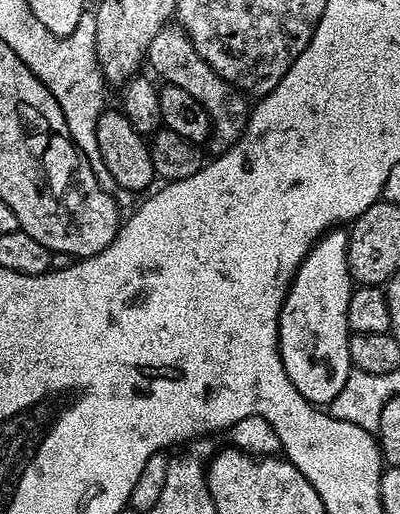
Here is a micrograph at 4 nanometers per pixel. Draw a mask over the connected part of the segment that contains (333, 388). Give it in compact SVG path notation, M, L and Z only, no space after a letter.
M327 230L311 246L291 282L279 312L279 354L285 375L312 405L327 407L345 385L353 366L349 355L352 332L347 327L353 278L347 258L348 230Z

